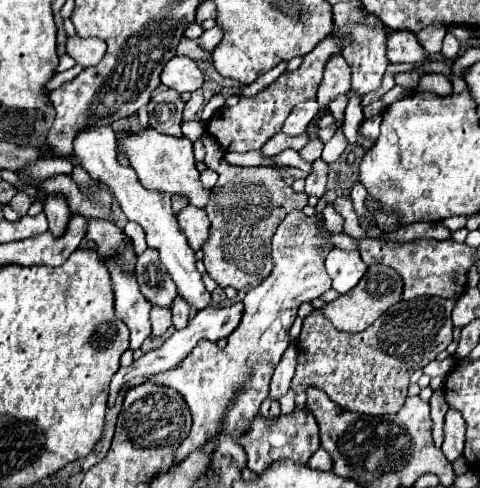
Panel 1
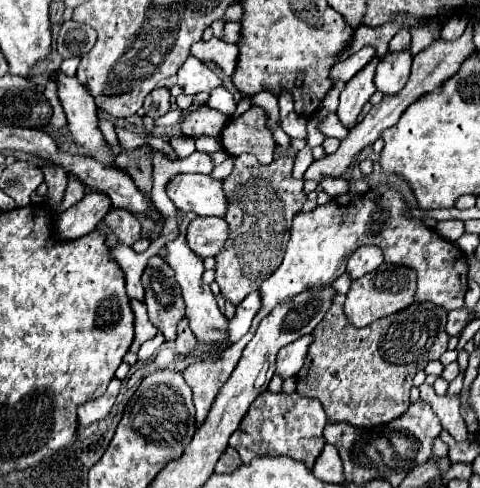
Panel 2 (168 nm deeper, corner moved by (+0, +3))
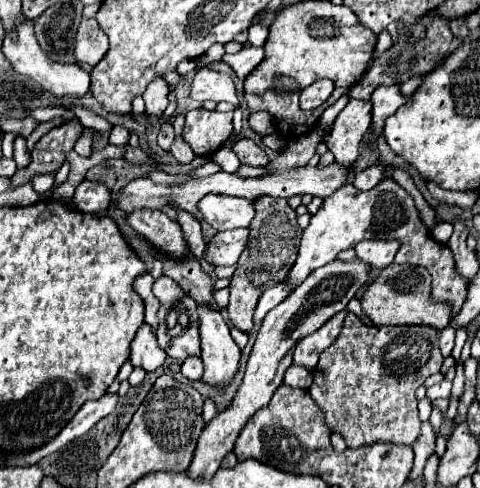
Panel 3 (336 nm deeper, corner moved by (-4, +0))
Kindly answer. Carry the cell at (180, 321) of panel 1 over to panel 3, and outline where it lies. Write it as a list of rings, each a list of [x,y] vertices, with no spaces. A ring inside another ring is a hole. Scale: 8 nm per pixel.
[[[187,358],[181,364],[181,374],[189,380],[201,380],[203,378],[203,362],[201,358]]]

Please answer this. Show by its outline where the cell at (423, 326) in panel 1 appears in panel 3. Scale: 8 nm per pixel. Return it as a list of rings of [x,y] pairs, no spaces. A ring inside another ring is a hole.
[[[349,312],[341,336],[321,354],[319,364],[313,370],[313,386],[309,388],[313,400],[325,412],[327,426],[339,432],[349,448],[359,448],[373,442],[413,446],[421,434],[415,390],[427,376],[437,374],[443,364],[437,340],[439,332],[429,330],[429,326],[365,326],[355,314]]]

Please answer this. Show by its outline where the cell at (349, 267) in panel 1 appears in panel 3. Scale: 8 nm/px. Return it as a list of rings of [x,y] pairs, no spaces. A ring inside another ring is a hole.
[[[363,240],[355,246],[355,252],[371,268],[385,268],[393,262],[399,246],[399,240]]]

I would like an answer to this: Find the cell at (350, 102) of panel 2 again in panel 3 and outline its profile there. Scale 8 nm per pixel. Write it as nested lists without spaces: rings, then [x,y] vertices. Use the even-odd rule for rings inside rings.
[[[349,102],[337,116],[327,138],[327,148],[335,156],[335,164],[349,168],[359,156],[363,134],[371,126],[371,102]]]

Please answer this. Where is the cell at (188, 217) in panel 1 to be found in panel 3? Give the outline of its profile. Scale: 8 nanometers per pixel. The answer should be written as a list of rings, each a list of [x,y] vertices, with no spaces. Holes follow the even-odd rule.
[[[247,228],[217,232],[215,238],[207,244],[207,250],[205,250],[207,260],[213,266],[233,266],[233,264],[237,264],[241,252],[247,246],[247,238],[249,238]]]

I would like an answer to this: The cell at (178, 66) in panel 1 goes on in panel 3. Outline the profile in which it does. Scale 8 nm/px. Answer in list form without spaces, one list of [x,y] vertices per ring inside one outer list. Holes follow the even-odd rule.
[[[201,68],[195,74],[193,86],[191,86],[191,98],[205,102],[233,102],[237,104],[237,94],[235,94],[235,82],[229,74],[215,72],[209,68]]]

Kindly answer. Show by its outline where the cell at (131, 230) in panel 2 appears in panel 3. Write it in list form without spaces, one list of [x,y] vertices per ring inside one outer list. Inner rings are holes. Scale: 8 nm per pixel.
[[[187,258],[185,262],[163,262],[163,270],[165,276],[173,278],[187,296],[191,296],[197,304],[205,304],[205,306],[213,306],[213,310],[221,310],[215,304],[213,292],[213,278],[207,276],[201,268],[201,264],[195,258]]]

